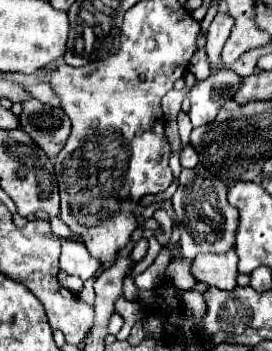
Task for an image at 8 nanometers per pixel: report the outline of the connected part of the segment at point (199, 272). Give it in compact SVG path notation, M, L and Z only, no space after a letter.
M228 249L226 253L204 253L194 257L190 273L200 283L230 291L236 287L236 263L238 255L234 249Z

